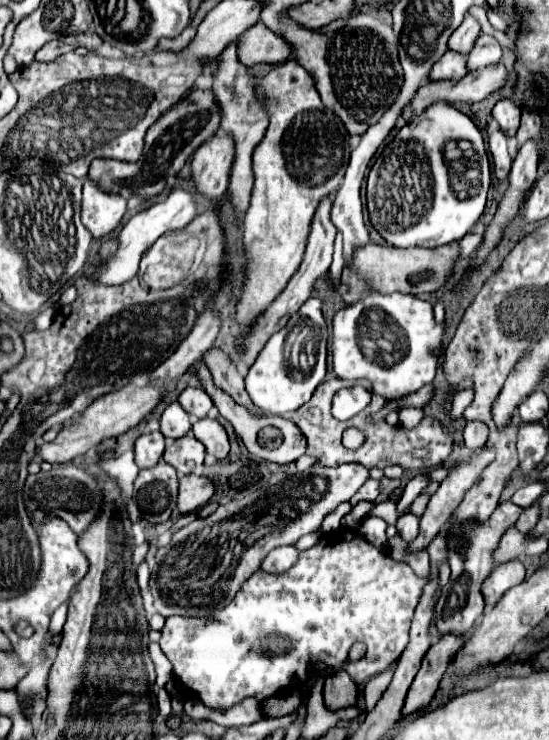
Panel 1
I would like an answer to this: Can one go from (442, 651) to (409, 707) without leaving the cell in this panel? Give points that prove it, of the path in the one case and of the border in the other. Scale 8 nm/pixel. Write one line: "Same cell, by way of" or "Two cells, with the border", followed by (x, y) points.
Same cell, by way of (431, 680)

